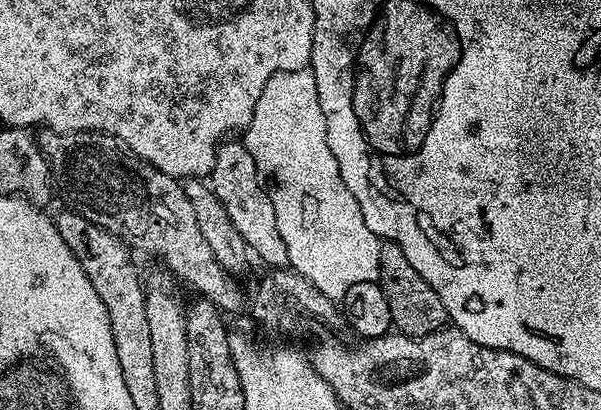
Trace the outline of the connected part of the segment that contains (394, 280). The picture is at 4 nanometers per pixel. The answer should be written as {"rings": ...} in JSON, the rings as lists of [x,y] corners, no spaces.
{"rings":[[[386,241],[379,244],[379,288],[385,293],[385,302],[389,304],[391,326],[400,335],[408,335],[416,339],[425,337],[434,331],[441,331],[448,326],[445,305],[441,305],[441,297],[433,290],[433,285],[413,269],[413,265],[401,253],[401,245]]]}

